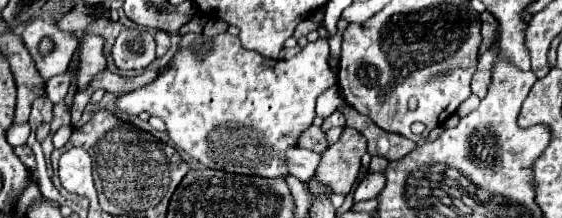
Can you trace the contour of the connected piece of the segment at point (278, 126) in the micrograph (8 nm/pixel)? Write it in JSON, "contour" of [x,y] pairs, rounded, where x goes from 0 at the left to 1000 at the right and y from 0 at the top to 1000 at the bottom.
{"contour":[[[390,156],[368,183],[375,229],[368,220],[365,248],[351,248],[347,211],[315,229],[301,303],[290,312],[272,376],[212,431],[205,450],[205,486],[233,532],[265,514],[269,532],[286,541],[297,578],[301,633],[368,771],[475,817],[511,807],[507,679],[525,670],[528,624],[553,578],[560,541],[560,450],[600,385],[600,349],[582,284],[585,193],[578,174],[564,174],[518,275],[482,275],[454,229],[432,220],[425,174],[411,156]]]}

